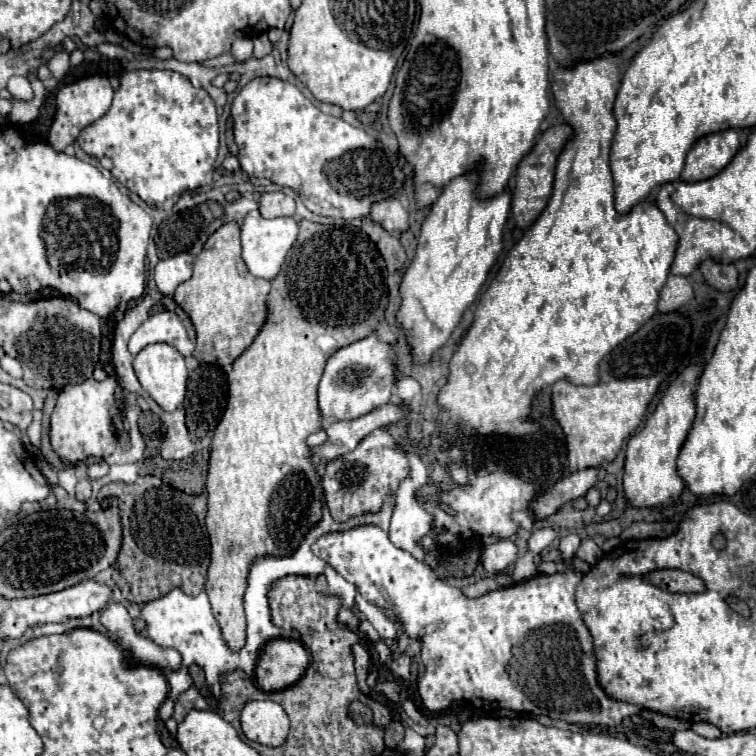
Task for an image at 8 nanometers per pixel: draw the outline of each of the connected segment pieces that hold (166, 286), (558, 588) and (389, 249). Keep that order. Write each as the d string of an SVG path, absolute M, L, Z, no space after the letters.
M188 252L160 260L154 270L154 280L156 280L158 290L164 296L172 296L176 286L186 282L192 276L192 262L194 258Z
M362 526L350 532L330 532L312 546L312 552L354 584L370 604L382 608L390 620L398 620L408 638L420 642L420 656L426 672L418 680L418 692L424 708L430 712L440 712L454 700L470 700L478 708L480 704L494 702L498 708L514 712L608 728L618 726L622 718L640 712L634 704L610 698L598 682L592 636L574 604L574 590L582 578L574 568L556 574L536 574L520 584L496 588L478 598L468 598L460 588L440 580L426 562L396 548L388 540L388 534L376 526Z
M368 218L362 220L362 230L364 230L364 232L368 234L368 238L378 246L378 250L380 250L380 254L382 254L386 266L388 266L388 272L390 272L390 274L398 272L398 270L404 266L404 262L406 262L406 252L404 252L402 244L400 244L398 236L388 234L382 226L374 224L374 222L368 220Z

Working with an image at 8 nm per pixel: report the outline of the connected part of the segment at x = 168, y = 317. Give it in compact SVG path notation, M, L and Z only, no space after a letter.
M158 312L152 314L130 338L128 348L132 354L138 354L142 348L146 348L148 344L156 344L156 342L166 342L170 346L174 346L184 358L192 358L194 352L194 344L188 340L186 328L182 326L182 322L178 320L178 316L174 312Z

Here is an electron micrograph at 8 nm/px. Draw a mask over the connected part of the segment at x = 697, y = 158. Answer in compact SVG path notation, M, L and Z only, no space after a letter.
M732 128L702 136L688 152L686 166L682 170L684 182L696 182L716 176L738 152L740 142Z

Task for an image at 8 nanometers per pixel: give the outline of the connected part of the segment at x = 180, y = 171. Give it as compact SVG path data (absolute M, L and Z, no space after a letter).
M132 70L120 78L120 90L114 92L110 110L86 126L76 142L88 156L98 160L102 156L112 158L112 176L130 192L136 192L148 206L170 210L184 192L212 184L218 156L218 114L210 94L204 88L194 88L182 74L172 70Z

